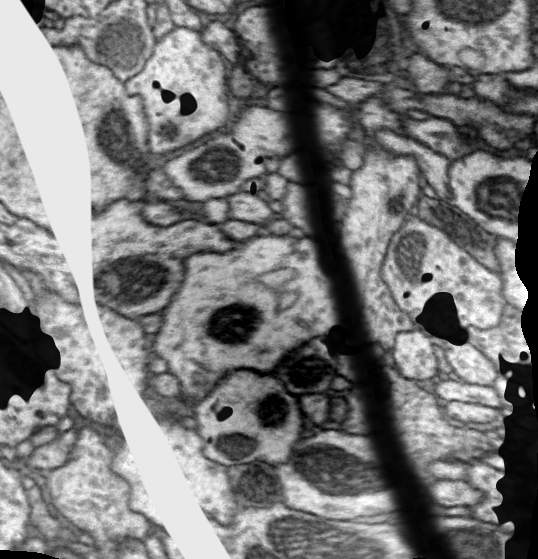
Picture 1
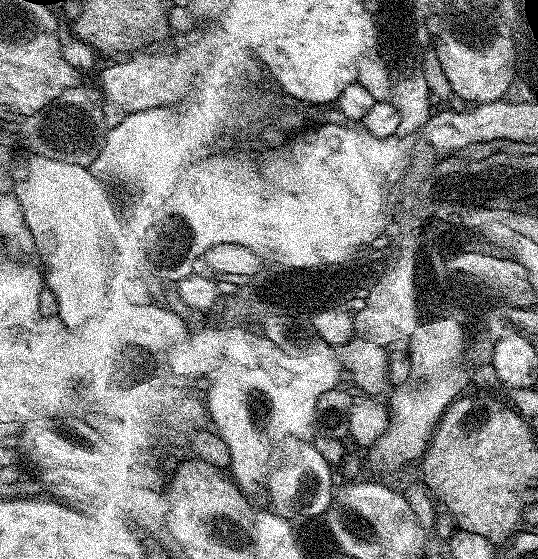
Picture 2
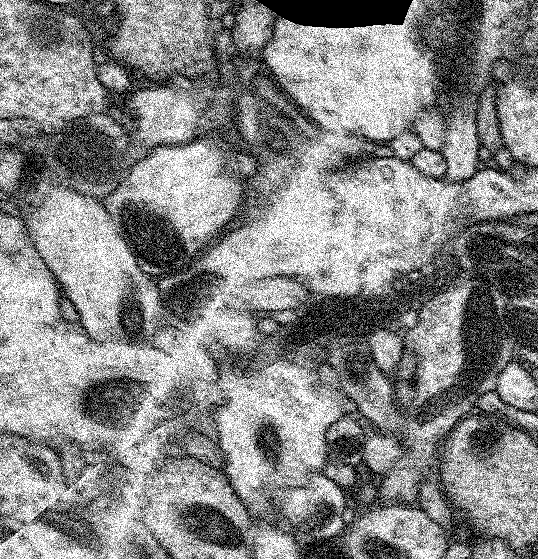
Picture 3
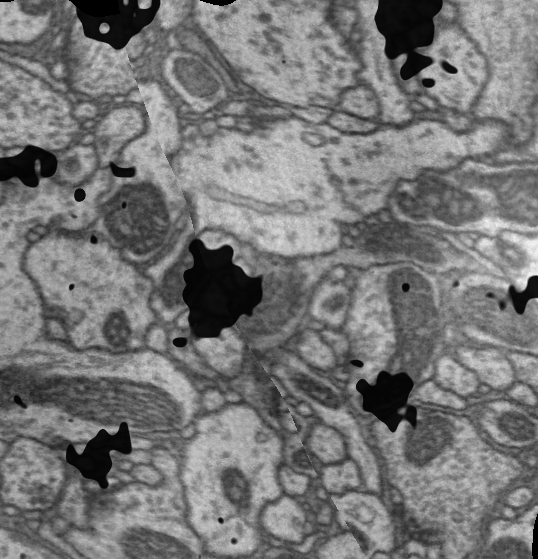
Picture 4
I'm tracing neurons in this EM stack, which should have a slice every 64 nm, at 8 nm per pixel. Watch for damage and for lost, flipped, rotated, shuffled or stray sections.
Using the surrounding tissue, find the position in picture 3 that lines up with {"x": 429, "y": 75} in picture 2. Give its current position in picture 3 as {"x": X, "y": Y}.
{"x": 481, "y": 126}

